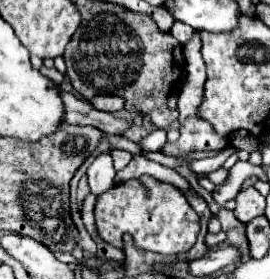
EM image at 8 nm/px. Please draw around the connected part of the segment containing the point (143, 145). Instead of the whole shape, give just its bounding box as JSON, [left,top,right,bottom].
[138,129,166,151]

